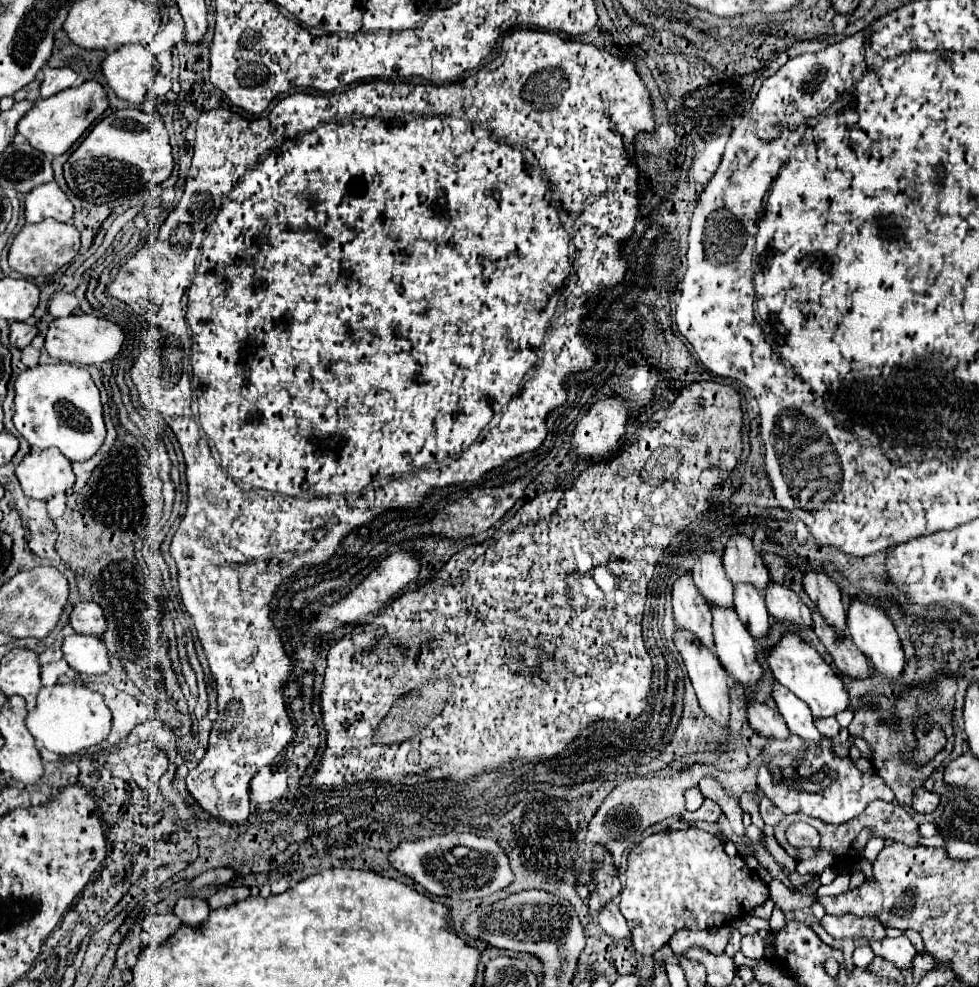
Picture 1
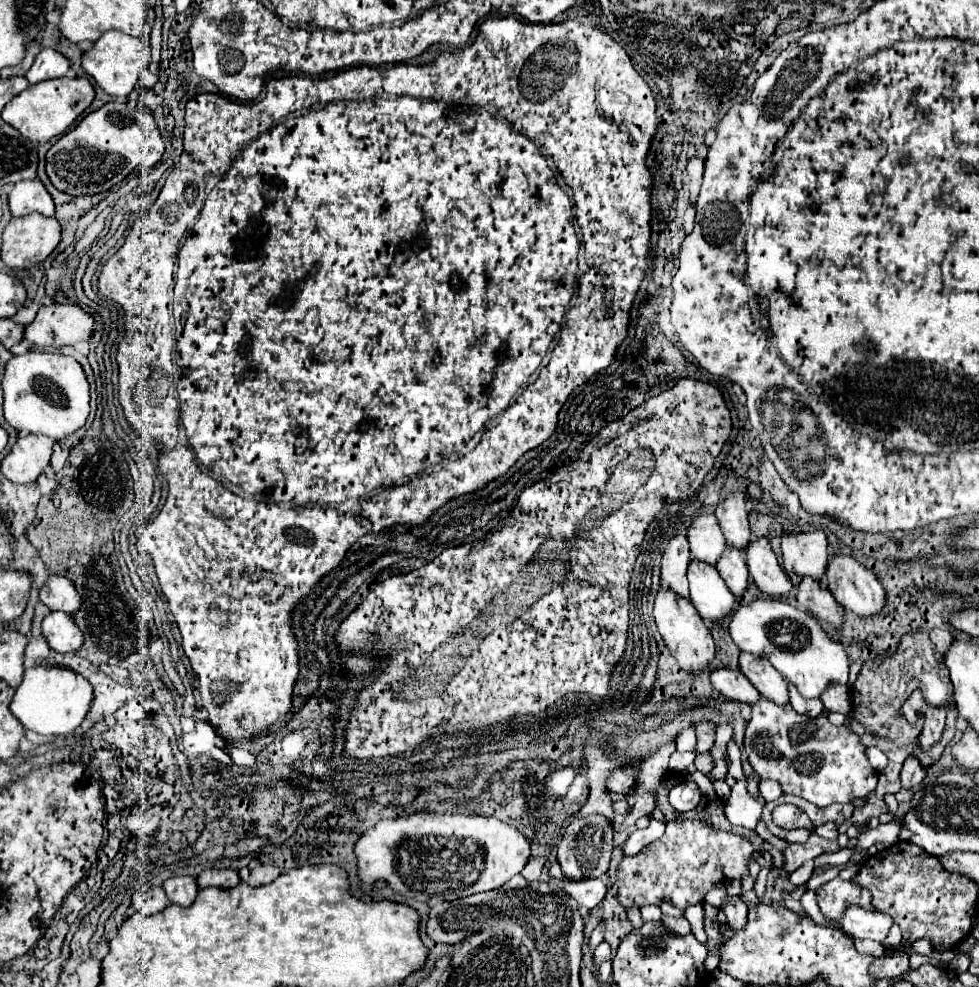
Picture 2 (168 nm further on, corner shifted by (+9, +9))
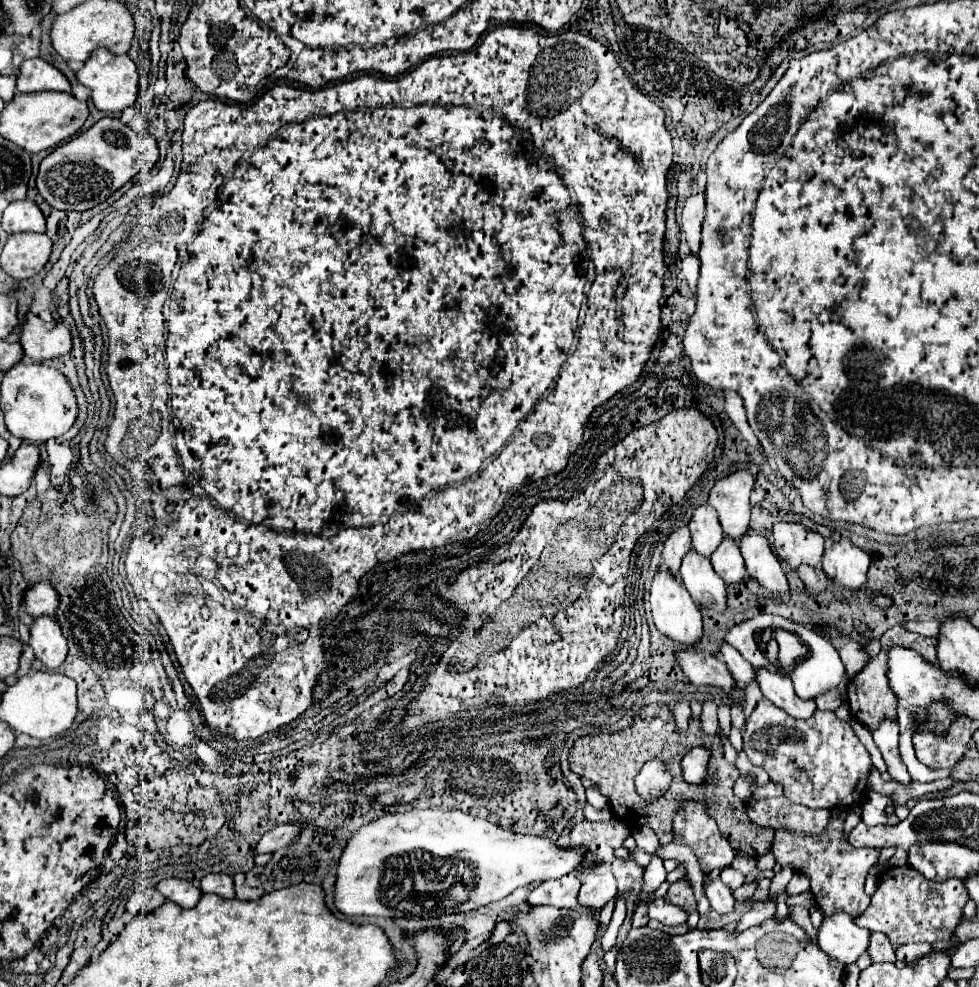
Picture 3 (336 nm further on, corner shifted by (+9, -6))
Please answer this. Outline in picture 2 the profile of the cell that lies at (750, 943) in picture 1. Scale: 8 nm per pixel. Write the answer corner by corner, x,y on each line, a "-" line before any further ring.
732,897
730,901
724,901
720,909
726,913
728,923
730,923
730,925
732,925
736,931
738,931
740,927
744,927
748,907
746,907
746,903
744,903
740,897

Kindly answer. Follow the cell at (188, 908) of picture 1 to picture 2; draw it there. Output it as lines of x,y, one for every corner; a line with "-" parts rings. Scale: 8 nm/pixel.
176,875
176,877
170,877
164,881
164,891
168,895
168,899
176,905
182,905
182,907
188,907
192,905
192,901
196,899
196,893
198,893
198,887
196,887
196,879
190,877
190,875

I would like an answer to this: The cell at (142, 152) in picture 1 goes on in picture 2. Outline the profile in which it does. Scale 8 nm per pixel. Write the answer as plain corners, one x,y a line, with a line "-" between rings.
110,101
110,103
106,103
104,107
100,107
98,111
94,111
94,113
90,113
90,115
86,115
70,133
66,133
66,135
62,135
50,149
48,149
48,153
46,153
46,175
50,177
50,181
52,181
52,185
58,189
58,191
66,191
68,195
96,195
96,193
102,193
102,191
108,191
110,187
114,187
116,183
120,183
120,181
124,181
136,167
154,167
160,159
162,159
162,153
164,153
164,141
162,141
162,137
160,137
160,131
158,131
158,125
156,125
156,121
154,121
154,117
152,117
152,113
150,111
144,111
142,115
140,115
140,111
136,111
136,109
130,109
124,101
120,103
120,101

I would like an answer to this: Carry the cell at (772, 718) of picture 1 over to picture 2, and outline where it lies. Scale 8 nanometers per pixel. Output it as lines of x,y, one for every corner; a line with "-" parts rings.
728,667
710,669
710,681
716,687
716,691
720,691
720,695
730,701
744,701
752,705
760,697
754,685
740,671

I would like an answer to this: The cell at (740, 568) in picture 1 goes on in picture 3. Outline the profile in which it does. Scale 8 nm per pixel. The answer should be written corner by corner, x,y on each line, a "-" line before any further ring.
740,470
724,480
716,482
710,490
710,504
718,512
718,520
728,538
740,540
748,530
750,522
750,494
754,476
750,470

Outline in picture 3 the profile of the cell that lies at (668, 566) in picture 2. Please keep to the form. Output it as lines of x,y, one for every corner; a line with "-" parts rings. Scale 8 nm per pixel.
676,528
668,540
664,542
664,550
662,550
662,564
668,568
668,572
672,572
672,576
680,574
680,564
682,558
690,552
690,530
684,528

